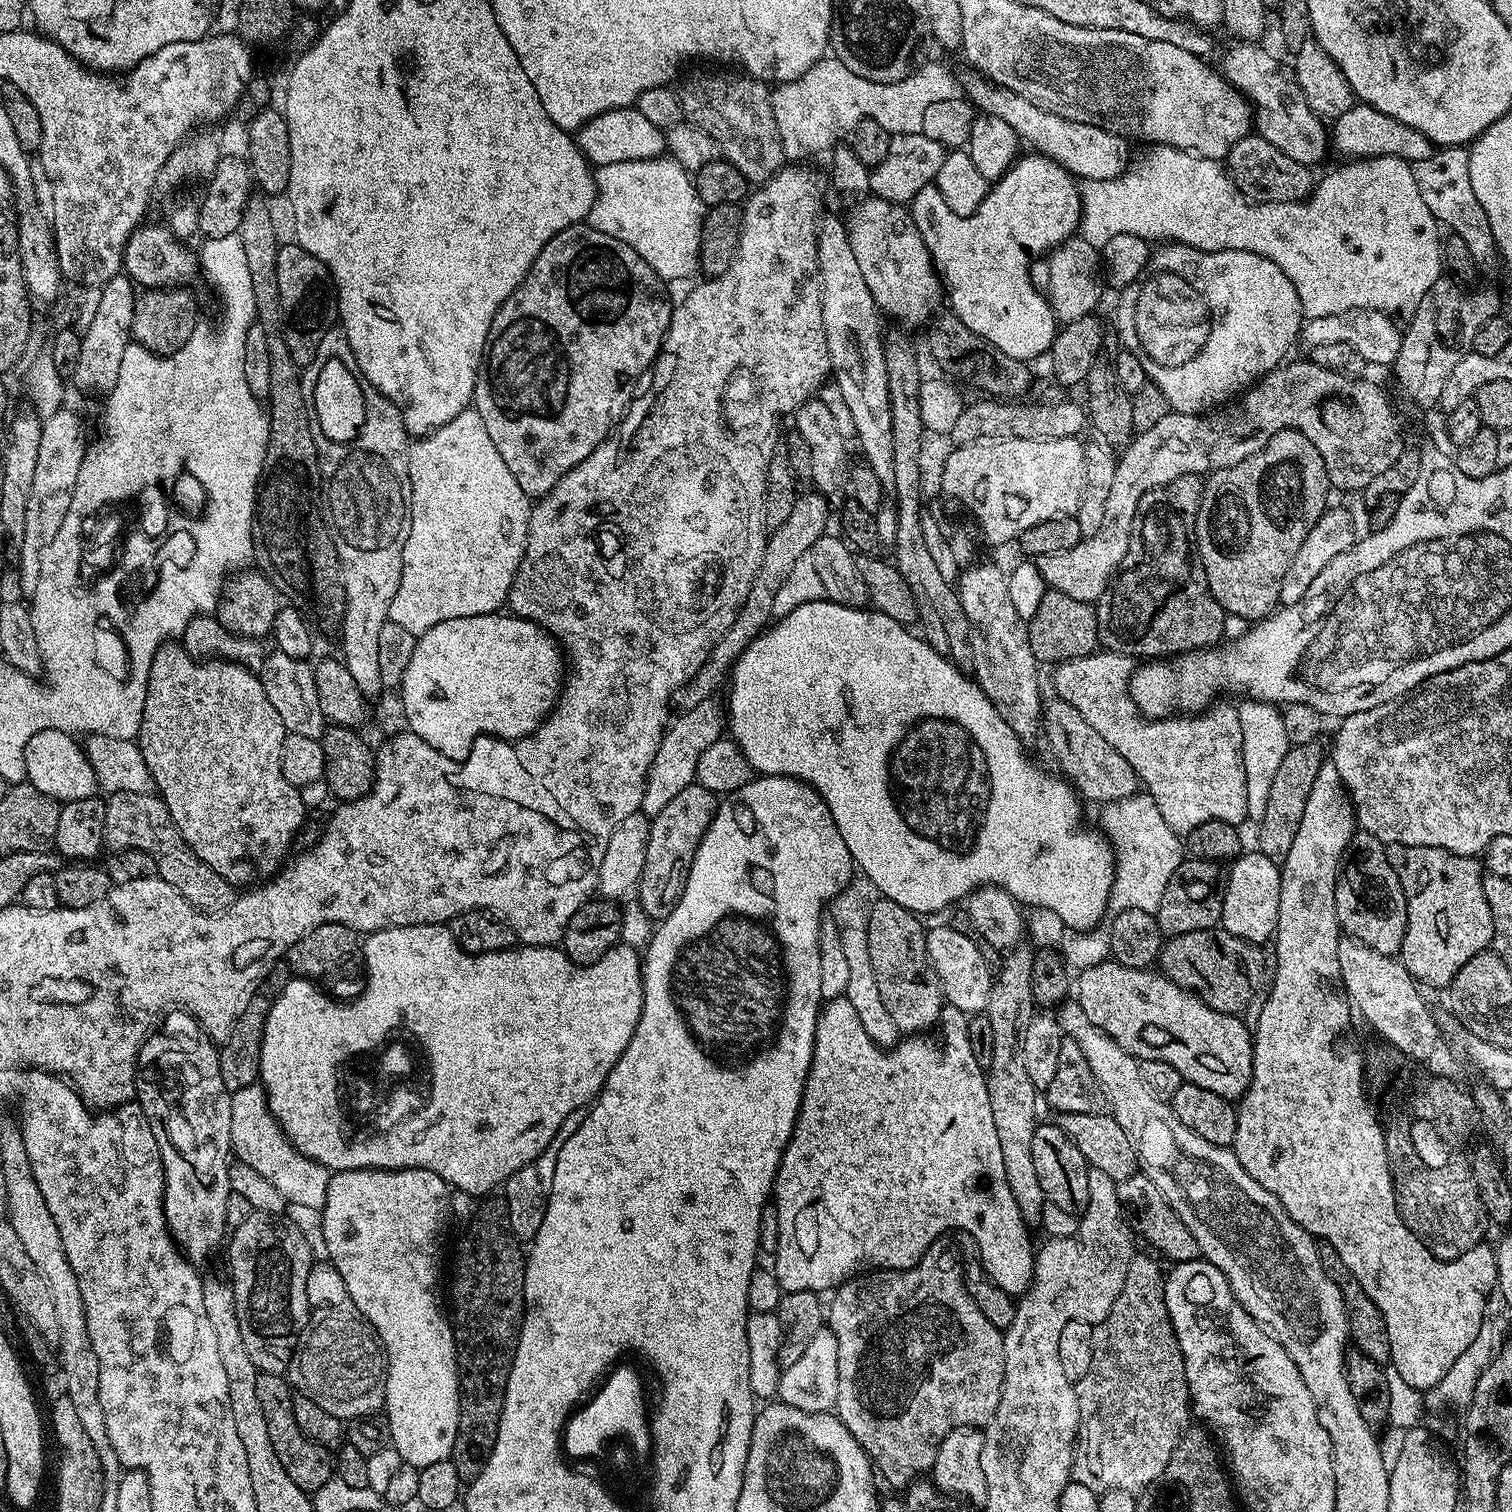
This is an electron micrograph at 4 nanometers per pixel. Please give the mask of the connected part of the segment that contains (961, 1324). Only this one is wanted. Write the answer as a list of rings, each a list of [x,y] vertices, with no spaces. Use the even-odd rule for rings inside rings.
[[[921,1262],[915,1268],[903,1270],[872,1270],[867,1274],[857,1274],[845,1280],[835,1289],[832,1305],[826,1308],[826,1324],[831,1328],[838,1342],[838,1398],[835,1415],[850,1430],[850,1434],[863,1446],[872,1461],[875,1471],[884,1475],[884,1480],[894,1487],[903,1489],[919,1472],[927,1473],[936,1461],[936,1452],[940,1449],[941,1438],[953,1428],[969,1426],[987,1426],[998,1410],[1004,1381],[1004,1333],[991,1324],[976,1304],[976,1297],[969,1285],[964,1285],[964,1276],[956,1268],[943,1268],[940,1264]]]

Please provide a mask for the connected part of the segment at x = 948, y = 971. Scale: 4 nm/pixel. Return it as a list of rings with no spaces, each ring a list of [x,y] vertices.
[[[949,926],[927,929],[928,961],[940,979],[945,1001],[967,1014],[980,1014],[990,1002],[993,972],[986,966],[981,945],[971,935],[959,933]]]

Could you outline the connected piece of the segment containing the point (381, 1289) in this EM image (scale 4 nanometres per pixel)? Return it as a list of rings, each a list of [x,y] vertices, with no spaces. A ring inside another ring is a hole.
[[[359,1168],[358,1170],[331,1173],[326,1202],[322,1209],[326,1250],[328,1251],[327,1259],[338,1270],[338,1274],[342,1274],[342,1282],[346,1282],[346,1290],[350,1294],[350,1298],[354,1298],[354,1306],[358,1306],[360,1313],[376,1329],[386,1353],[388,1381],[384,1395],[384,1408],[386,1413],[388,1412],[386,1432],[390,1437],[391,1447],[396,1448],[403,1463],[418,1469],[451,1457],[460,1421],[460,1377],[456,1366],[456,1338],[449,1317],[446,1315],[445,1305],[444,1308],[440,1305],[440,1247],[443,1246],[444,1235],[448,1232],[449,1195],[449,1184],[434,1170],[426,1170],[425,1168]]]

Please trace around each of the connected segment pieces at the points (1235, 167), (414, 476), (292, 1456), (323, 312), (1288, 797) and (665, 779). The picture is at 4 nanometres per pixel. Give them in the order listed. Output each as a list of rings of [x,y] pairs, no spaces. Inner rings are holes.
[[[1259,134],[1244,136],[1229,147],[1226,168],[1235,180],[1237,188],[1249,197],[1257,196],[1257,201],[1260,202],[1272,201],[1281,204],[1303,202],[1309,199],[1314,191],[1313,169],[1307,164],[1292,160],[1285,152],[1279,152]]]
[[[469,406],[448,424],[429,432],[423,438],[411,445],[408,450],[408,483],[410,485],[410,515],[412,524],[408,527],[408,541],[404,547],[404,565],[400,575],[400,585],[392,599],[390,619],[398,622],[398,626],[406,626],[406,630],[414,633],[428,632],[438,622],[446,622],[450,618],[466,618],[467,616],[487,616],[496,614],[505,607],[508,592],[520,568],[524,551],[528,545],[528,527],[534,507],[533,501],[524,493],[522,486],[518,486],[518,478],[510,474],[510,466],[502,462],[502,454],[490,440],[486,432],[486,422],[482,422],[482,414],[476,412],[475,407]]]
[[[260,1372],[256,1377],[258,1382],[258,1402],[262,1402],[262,1414],[266,1414],[266,1426],[270,1430],[270,1442],[274,1442],[274,1454],[278,1454],[278,1462],[290,1474],[294,1486],[298,1486],[304,1492],[313,1494],[323,1486],[323,1484],[334,1476],[334,1456],[324,1445],[316,1443],[315,1440],[308,1439],[300,1432],[298,1422],[292,1413],[292,1397],[294,1389],[287,1379],[278,1372]]]
[[[295,242],[281,243],[276,269],[278,270],[278,290],[286,305],[286,324],[292,339],[288,349],[296,364],[307,366],[311,360],[313,363],[317,359],[317,346],[329,329],[337,323],[336,285],[332,282],[328,267],[318,257]]]
[[[1312,744],[1289,747],[1286,758],[1282,758],[1282,766],[1278,766],[1278,774],[1274,774],[1274,782],[1270,786],[1270,798],[1266,798],[1264,817],[1258,822],[1259,851],[1266,853],[1271,860],[1283,861],[1290,846],[1294,846],[1294,834],[1298,834],[1298,826],[1302,826],[1302,814],[1306,810],[1306,798],[1310,798],[1310,786],[1314,786],[1314,778],[1318,778],[1318,770],[1325,760],[1325,753],[1323,756]]]
[[[715,699],[695,701],[689,712],[684,712],[676,721],[671,721],[665,731],[656,757],[648,767],[646,787],[644,790],[644,804],[649,813],[661,812],[672,798],[682,794],[686,786],[690,786],[697,779],[696,765],[700,762],[700,755],[716,740],[721,739],[726,732],[726,712],[716,705]],[[649,808],[649,809],[648,809]]]

